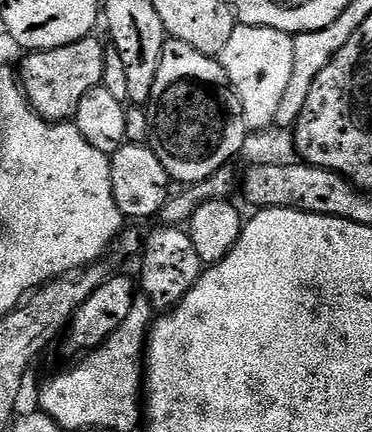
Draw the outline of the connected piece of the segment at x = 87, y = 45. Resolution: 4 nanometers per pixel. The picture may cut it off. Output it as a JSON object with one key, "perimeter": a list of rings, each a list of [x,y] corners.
{"perimeter":[[[88,36],[77,40],[73,44],[65,44],[61,48],[52,50],[37,50],[26,55],[27,59],[23,62],[23,67],[18,67],[17,73],[23,88],[24,94],[31,101],[31,109],[36,110],[46,122],[69,122],[74,119],[78,105],[94,86],[100,85],[103,81],[103,65],[107,50],[105,46],[95,39],[95,36]]]}

